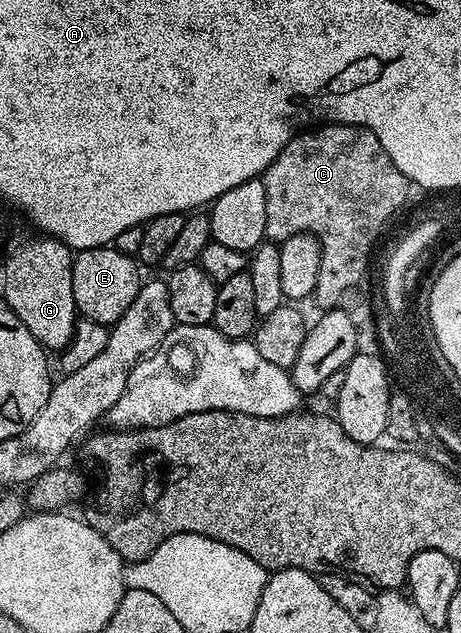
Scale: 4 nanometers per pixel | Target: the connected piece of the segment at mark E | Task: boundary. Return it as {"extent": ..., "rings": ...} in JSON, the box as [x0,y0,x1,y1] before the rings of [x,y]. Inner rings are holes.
{"extent":[72,245,144,325],"rings":[[[113,245],[93,247],[87,251],[77,252],[72,265],[72,297],[78,306],[79,316],[107,325],[120,321],[120,317],[124,317],[124,312],[128,310],[128,305],[136,301],[136,293],[144,282],[143,276],[138,276],[138,270],[140,267],[135,256],[120,253]]]}

